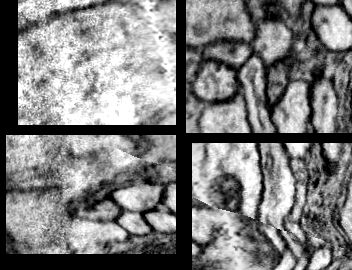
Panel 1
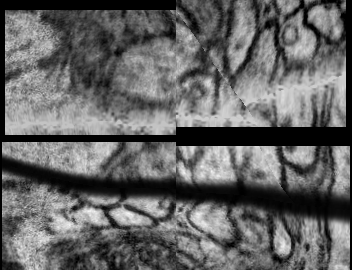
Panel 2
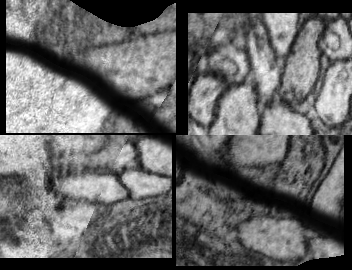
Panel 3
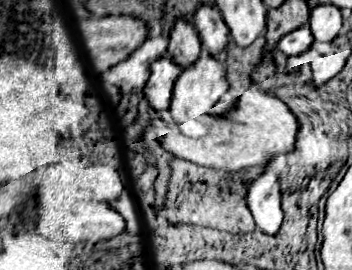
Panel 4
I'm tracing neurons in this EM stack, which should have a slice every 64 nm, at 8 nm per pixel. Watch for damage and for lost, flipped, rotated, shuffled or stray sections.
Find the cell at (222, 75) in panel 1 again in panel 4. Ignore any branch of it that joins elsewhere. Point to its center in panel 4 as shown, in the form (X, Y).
(164, 75)

